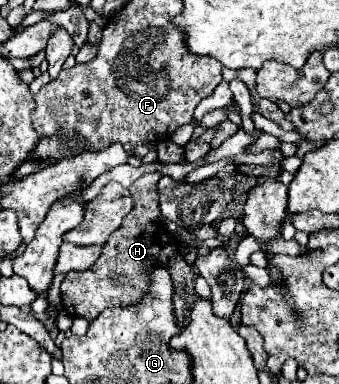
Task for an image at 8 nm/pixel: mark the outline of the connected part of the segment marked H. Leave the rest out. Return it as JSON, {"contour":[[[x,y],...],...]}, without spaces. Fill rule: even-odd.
{"contour":[[[144,174],[144,176],[140,176],[140,178],[138,178],[138,180],[136,180],[136,182],[134,182],[134,184],[132,184],[132,186],[130,186],[130,192],[132,192],[132,198],[134,198],[134,210],[132,210],[132,212],[130,212],[130,214],[128,214],[128,216],[126,216],[126,220],[124,220],[124,224],[122,224],[122,226],[120,226],[120,228],[118,228],[118,230],[116,230],[116,232],[114,232],[114,234],[112,234],[112,236],[110,236],[110,238],[108,238],[108,242],[106,242],[106,244],[104,244],[104,250],[102,250],[102,256],[100,256],[100,258],[98,258],[98,260],[96,260],[96,262],[94,262],[94,264],[92,264],[92,268],[88,268],[88,270],[82,270],[82,272],[68,272],[68,274],[66,274],[66,278],[64,278],[64,282],[62,282],[62,306],[64,306],[64,308],[66,308],[66,312],[68,312],[68,314],[70,314],[70,316],[80,316],[80,318],[86,318],[86,320],[88,320],[88,322],[92,322],[92,320],[94,320],[94,318],[98,318],[98,316],[100,316],[100,312],[102,312],[102,310],[104,310],[104,308],[124,308],[124,306],[134,306],[134,304],[138,304],[138,302],[140,302],[140,300],[142,300],[142,296],[144,296],[144,292],[146,292],[146,294],[148,294],[148,292],[150,292],[150,290],[148,290],[148,288],[150,288],[150,272],[152,272],[152,270],[154,270],[154,268],[156,268],[156,266],[162,266],[162,268],[166,268],[166,270],[168,270],[168,272],[170,272],[170,276],[172,276],[172,284],[174,284],[174,296],[172,296],[172,302],[174,302],[174,316],[176,316],[176,324],[178,324],[178,326],[180,326],[180,328],[184,328],[184,324],[188,324],[188,318],[186,318],[186,316],[184,316],[184,312],[186,312],[186,310],[188,310],[188,306],[190,306],[190,304],[192,304],[192,294],[196,294],[196,290],[194,290],[194,282],[196,282],[196,276],[198,276],[198,268],[196,268],[196,266],[194,266],[194,264],[188,264],[188,262],[186,262],[186,260],[184,260],[184,258],[182,258],[182,254],[180,254],[180,246],[182,246],[182,244],[180,244],[180,242],[178,242],[178,240],[176,240],[176,238],[174,238],[174,234],[172,234],[172,232],[168,232],[168,230],[166,230],[166,228],[164,228],[164,226],[162,226],[162,218],[160,218],[160,200],[158,200],[158,180],[160,180],[160,176],[148,176],[148,174]],[[176,288],[178,288],[178,290],[184,290],[184,292],[186,292],[186,294],[188,294],[188,296],[190,296],[190,304],[188,304],[188,302],[186,302],[186,300],[184,300],[184,298],[180,298],[180,296],[178,296],[178,294],[176,294]]]}

